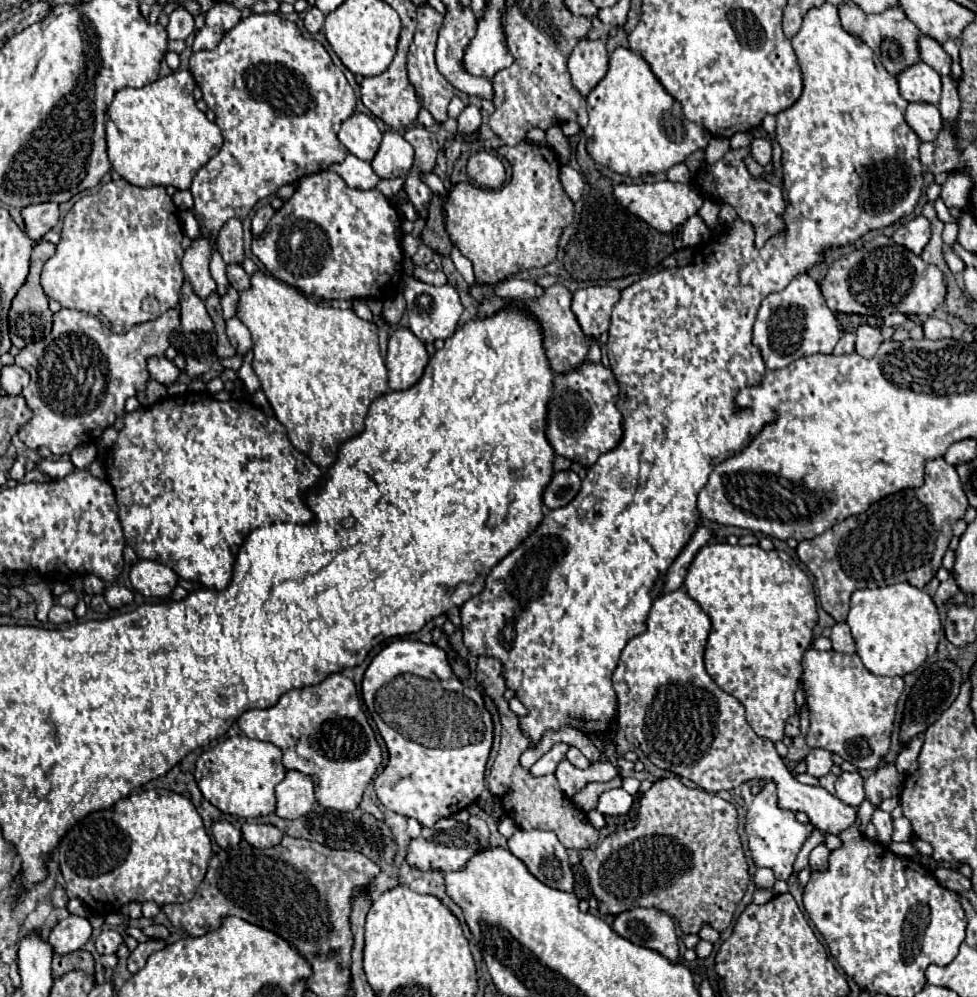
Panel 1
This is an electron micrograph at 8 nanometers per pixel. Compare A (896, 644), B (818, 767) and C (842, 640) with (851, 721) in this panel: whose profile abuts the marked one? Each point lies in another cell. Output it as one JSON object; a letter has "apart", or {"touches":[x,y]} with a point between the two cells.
{"A":{"touches":[873,673]},"B":{"touches":[823,748]},"C":{"touches":[843,652]}}

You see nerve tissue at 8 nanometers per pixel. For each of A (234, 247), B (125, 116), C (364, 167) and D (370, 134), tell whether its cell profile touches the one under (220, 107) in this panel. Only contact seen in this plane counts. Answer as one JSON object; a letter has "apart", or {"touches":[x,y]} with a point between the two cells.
{"A":{"touches":[224,223]},"B":{"touches":[213,155]},"C":{"touches":[339,163]},"D":{"touches":[340,128]}}

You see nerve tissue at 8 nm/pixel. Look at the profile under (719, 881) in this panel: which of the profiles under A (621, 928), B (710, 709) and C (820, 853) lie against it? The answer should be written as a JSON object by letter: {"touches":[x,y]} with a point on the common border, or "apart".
{"A":{"touches":[646,906]},"B":{"touches":[703,788]},"C":"apart"}

